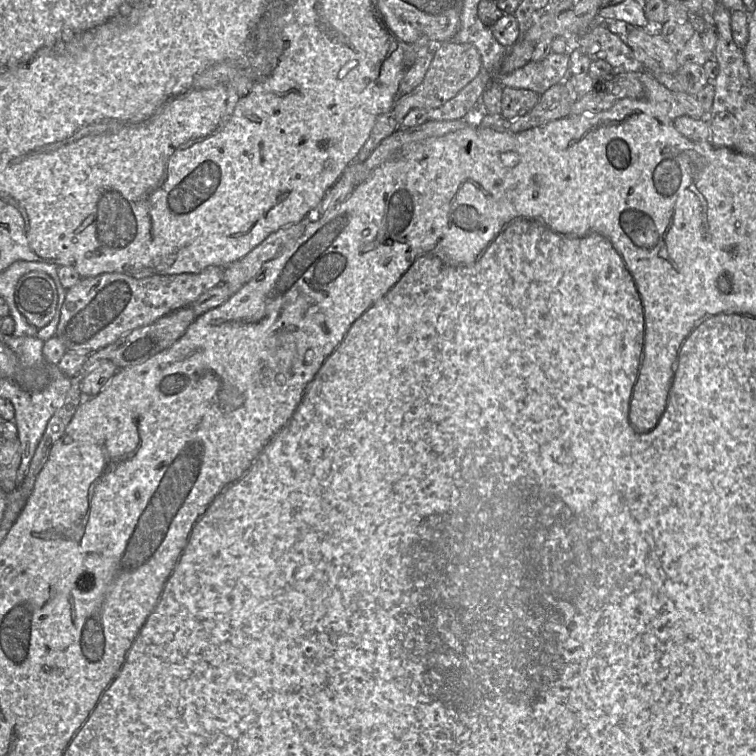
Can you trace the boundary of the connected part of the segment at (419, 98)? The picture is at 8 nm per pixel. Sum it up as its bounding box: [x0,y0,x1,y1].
[355,41,481,161]

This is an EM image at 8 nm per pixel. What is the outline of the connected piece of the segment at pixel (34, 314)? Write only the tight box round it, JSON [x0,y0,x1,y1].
[15,271,57,329]

